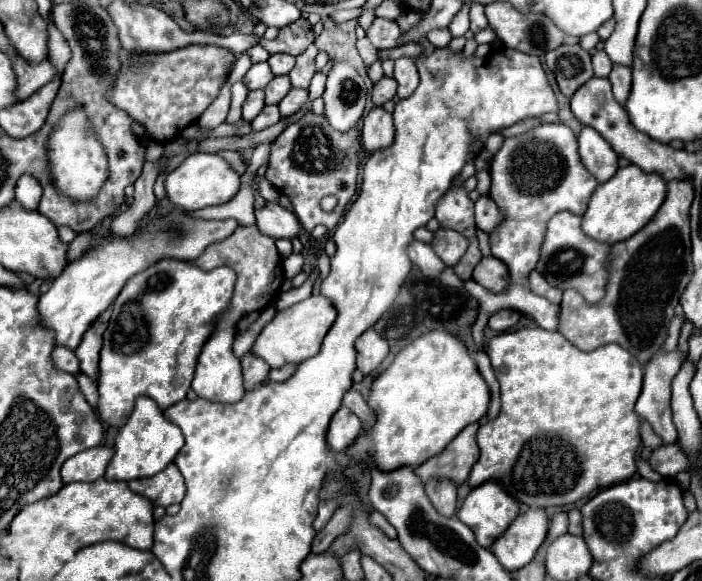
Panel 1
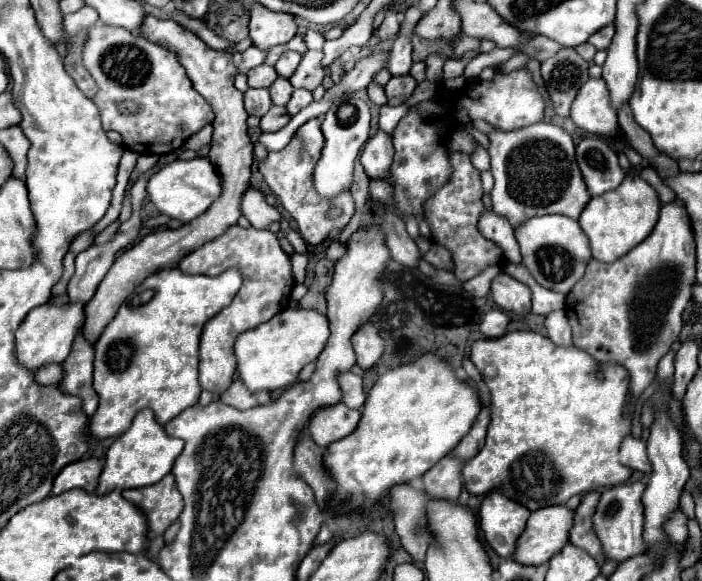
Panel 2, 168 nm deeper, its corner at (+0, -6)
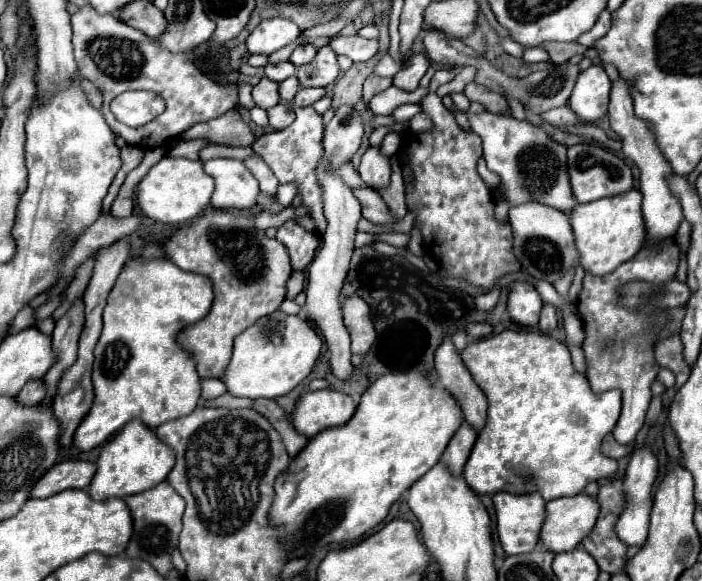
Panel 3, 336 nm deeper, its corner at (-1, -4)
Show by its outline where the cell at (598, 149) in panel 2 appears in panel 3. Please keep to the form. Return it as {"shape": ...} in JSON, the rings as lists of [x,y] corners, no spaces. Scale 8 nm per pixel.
{"shape":[[[597,144],[571,146],[567,150],[567,170],[569,170],[573,198],[577,204],[587,204],[587,202],[595,202],[601,198],[609,198],[609,196],[619,196],[633,188],[633,172],[623,162],[623,158],[611,154],[609,150]]]}

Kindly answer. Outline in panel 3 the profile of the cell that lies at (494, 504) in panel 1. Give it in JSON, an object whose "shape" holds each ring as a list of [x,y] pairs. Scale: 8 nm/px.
{"shape":[[[499,492],[493,496],[495,504],[495,518],[497,518],[497,532],[501,546],[507,556],[515,554],[525,554],[533,552],[535,544],[539,542],[539,532],[545,522],[545,500],[539,492],[531,494],[509,494],[509,492]]]}

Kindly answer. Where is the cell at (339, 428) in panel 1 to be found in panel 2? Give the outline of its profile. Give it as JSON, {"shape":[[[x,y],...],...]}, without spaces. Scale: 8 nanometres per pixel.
{"shape":[[[340,402],[336,406],[328,406],[314,412],[308,424],[308,432],[320,448],[328,448],[332,442],[338,442],[348,434],[352,434],[358,422],[360,422],[360,412],[350,410]]]}

